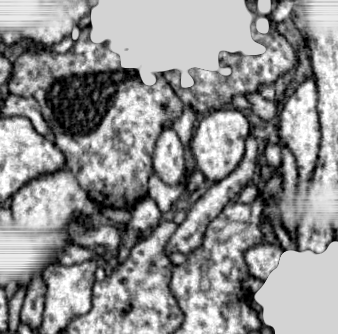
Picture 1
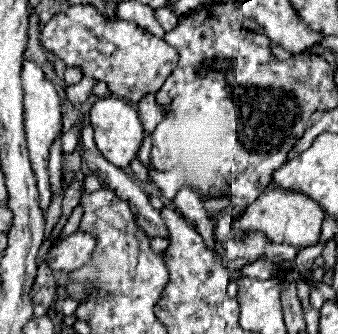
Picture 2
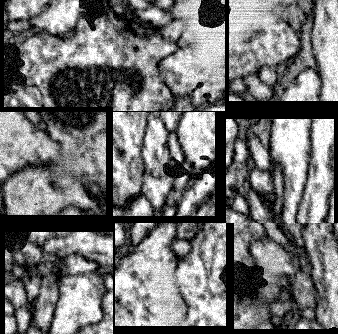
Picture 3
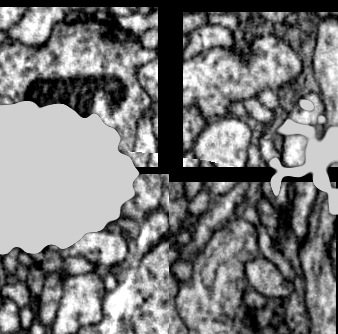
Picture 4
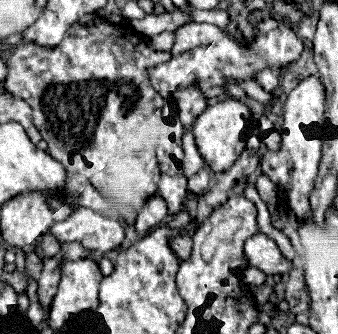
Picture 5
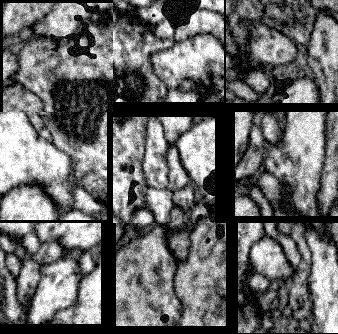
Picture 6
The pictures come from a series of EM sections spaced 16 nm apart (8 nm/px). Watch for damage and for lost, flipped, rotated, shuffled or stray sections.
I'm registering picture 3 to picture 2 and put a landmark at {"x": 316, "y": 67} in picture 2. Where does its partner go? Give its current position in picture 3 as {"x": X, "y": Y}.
{"x": 34, "y": 47}

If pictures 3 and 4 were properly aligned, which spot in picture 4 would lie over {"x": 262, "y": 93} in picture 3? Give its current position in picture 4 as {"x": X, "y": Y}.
{"x": 266, "y": 118}

